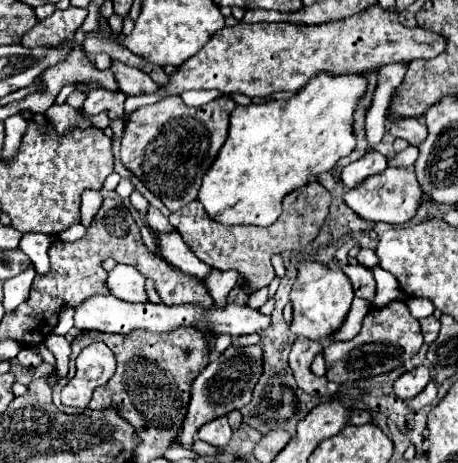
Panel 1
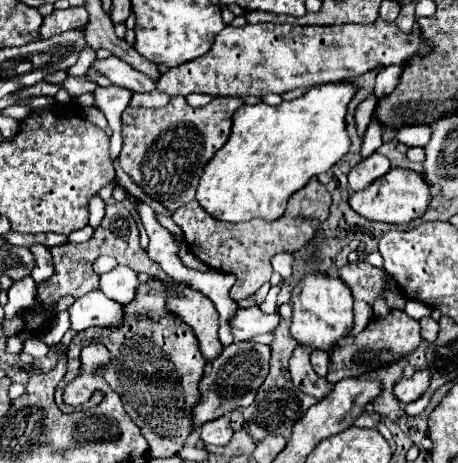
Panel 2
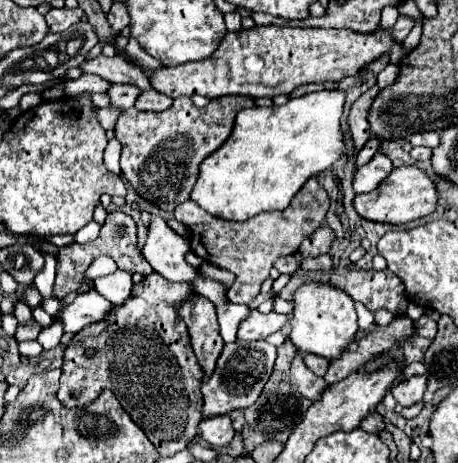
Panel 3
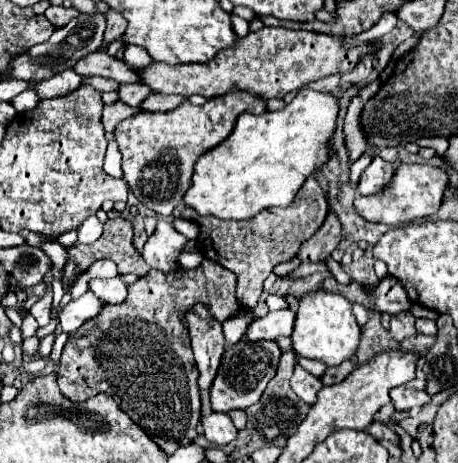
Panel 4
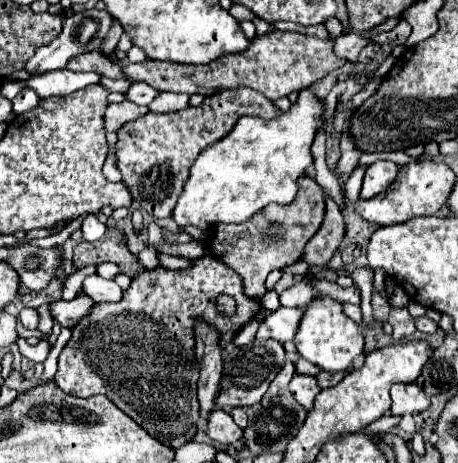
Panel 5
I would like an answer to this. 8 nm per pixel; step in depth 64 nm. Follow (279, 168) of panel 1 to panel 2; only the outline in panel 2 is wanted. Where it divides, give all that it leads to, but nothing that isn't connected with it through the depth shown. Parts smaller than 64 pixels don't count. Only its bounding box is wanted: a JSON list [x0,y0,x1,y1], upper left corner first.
[196,84,356,220]

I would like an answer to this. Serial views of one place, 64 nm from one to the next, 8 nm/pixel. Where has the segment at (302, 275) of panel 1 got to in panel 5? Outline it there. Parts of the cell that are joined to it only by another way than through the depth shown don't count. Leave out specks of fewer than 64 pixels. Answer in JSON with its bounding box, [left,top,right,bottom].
[294,298,364,372]

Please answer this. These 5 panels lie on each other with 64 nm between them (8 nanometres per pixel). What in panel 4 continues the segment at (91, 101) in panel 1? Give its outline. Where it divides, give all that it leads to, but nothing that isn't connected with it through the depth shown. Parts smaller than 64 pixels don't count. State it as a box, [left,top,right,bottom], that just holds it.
[104,82,152,178]

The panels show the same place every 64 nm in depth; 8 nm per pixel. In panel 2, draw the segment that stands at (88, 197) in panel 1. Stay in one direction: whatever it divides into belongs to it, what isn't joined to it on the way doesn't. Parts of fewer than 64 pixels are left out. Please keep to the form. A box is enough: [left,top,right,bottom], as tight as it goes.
[88,196,104,228]

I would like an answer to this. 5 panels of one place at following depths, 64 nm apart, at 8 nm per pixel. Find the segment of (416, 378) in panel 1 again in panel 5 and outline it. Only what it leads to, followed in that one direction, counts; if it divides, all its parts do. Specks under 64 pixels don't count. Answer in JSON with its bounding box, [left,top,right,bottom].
[392,382,430,416]

